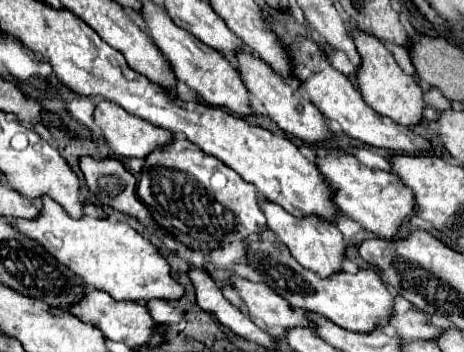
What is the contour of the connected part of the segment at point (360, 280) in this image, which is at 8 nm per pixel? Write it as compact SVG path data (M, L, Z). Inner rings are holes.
M250 235L246 241L250 247L246 255L248 265L254 267L272 289L276 289L284 299L288 299L290 305L318 313L336 323L338 327L356 333L372 333L382 321L388 321L394 315L394 297L390 295L386 283L382 283L376 271L360 269L354 275L338 273L328 279L322 279L312 271L304 269L298 261L294 261L286 245L272 245L258 235Z

